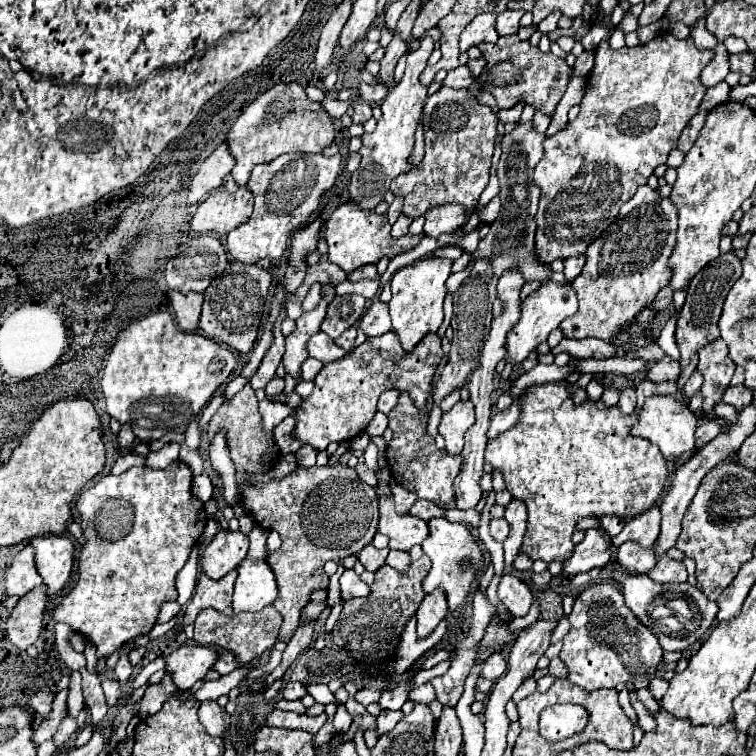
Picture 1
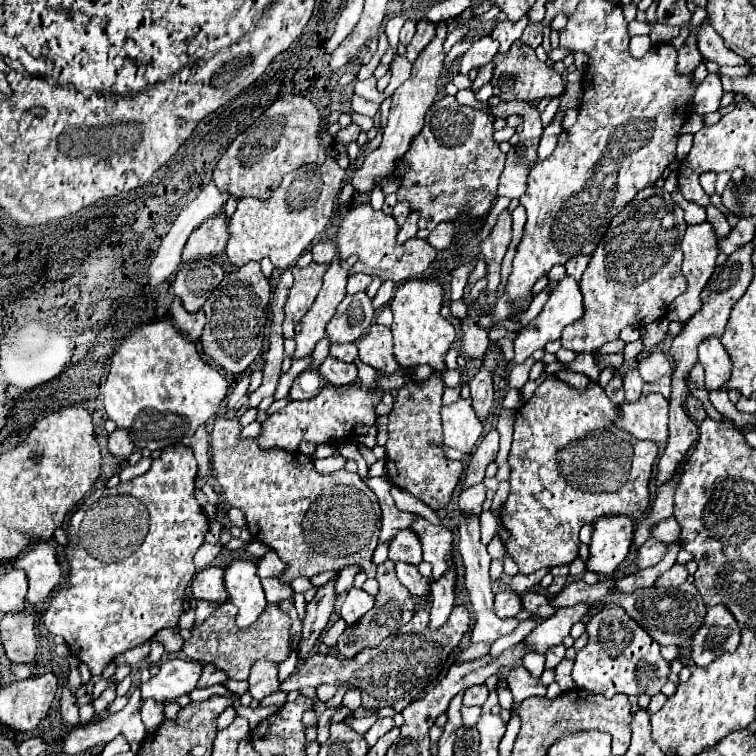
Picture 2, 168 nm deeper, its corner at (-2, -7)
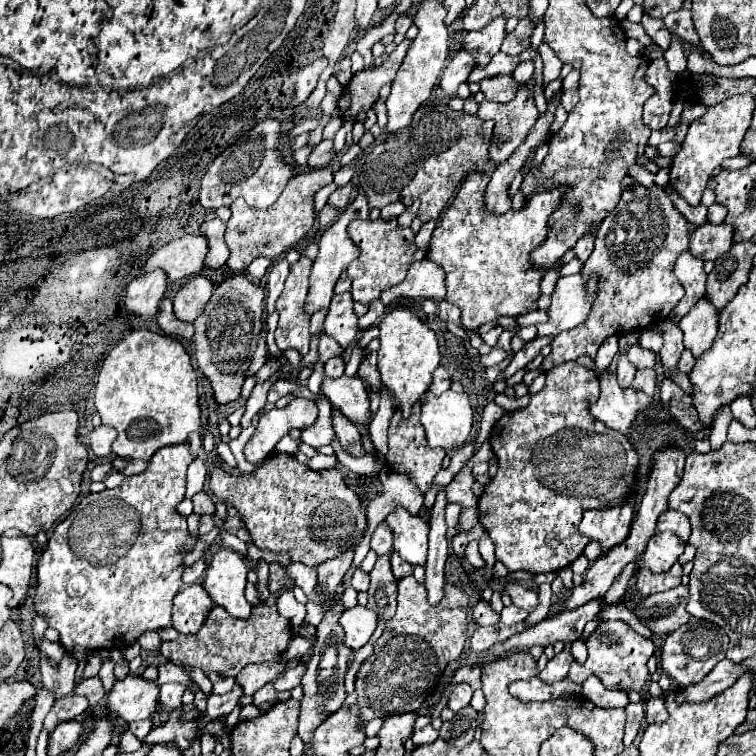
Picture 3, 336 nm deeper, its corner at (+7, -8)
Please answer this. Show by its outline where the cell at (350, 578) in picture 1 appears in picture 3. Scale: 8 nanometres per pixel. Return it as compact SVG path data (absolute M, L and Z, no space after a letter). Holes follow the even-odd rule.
M366 606L346 608L340 616L340 626L344 628L344 644L352 650L362 648L376 630L376 624L376 612L368 610Z

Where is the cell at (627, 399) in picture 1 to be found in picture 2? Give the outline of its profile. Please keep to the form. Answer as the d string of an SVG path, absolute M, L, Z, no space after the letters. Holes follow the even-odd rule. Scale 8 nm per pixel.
M629 369L623 377L623 387L625 387L625 399L627 401L637 401L639 395L641 395L641 385L643 385L643 379L639 375L637 369Z

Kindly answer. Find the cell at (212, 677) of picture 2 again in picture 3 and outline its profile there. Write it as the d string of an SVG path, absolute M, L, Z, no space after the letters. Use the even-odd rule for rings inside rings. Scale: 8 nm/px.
M166 662L166 664L162 664L158 670L160 670L160 676L158 676L158 682L160 682L160 684L178 682L178 684L184 684L186 688L190 688L190 684L192 684L192 692L198 692L198 690L200 690L200 688L196 686L196 682L190 678L190 672L184 670L184 668L178 666L178 664Z

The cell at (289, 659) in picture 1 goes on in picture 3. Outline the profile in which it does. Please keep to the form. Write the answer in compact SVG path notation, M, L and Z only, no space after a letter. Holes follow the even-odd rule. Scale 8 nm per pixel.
M348 550L342 556L328 560L316 568L318 570L318 592L336 592L336 588L342 582L342 576L352 564L352 556L354 556L354 550Z

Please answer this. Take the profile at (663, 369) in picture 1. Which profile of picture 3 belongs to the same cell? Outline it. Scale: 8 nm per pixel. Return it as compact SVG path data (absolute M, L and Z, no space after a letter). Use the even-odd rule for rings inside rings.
M640 344L632 346L628 350L628 358L632 360L632 364L638 368L638 370L644 370L644 368L654 368L656 366L656 354L652 350L646 350L642 348Z

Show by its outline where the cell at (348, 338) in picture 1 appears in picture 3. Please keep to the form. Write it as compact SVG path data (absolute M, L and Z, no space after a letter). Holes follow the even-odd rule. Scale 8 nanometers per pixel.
M334 356L330 358L326 364L324 364L324 370L326 370L326 376L342 376L344 374L344 360L342 356Z

